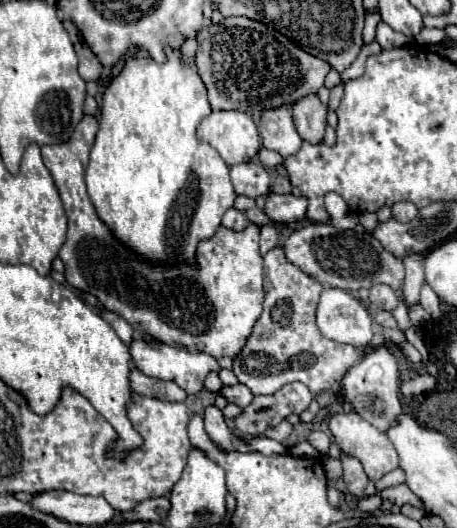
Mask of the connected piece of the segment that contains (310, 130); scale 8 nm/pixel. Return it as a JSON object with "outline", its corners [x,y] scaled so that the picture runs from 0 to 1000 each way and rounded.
{"outline":[[[685,178],[646,193],[637,208],[646,216],[646,242],[654,258],[676,273],[702,273],[716,242],[716,201],[707,201]]]}

